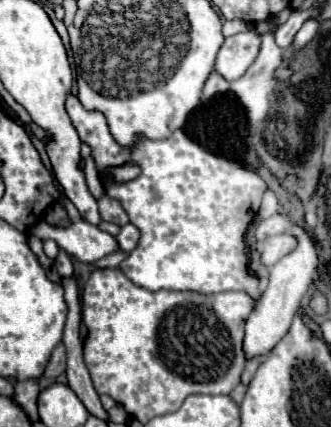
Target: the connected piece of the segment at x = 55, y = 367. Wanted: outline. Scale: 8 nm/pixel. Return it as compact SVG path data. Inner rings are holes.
M63 343L55 347L55 351L49 359L49 365L45 367L47 377L59 377L61 373L65 373L65 347L63 347Z

